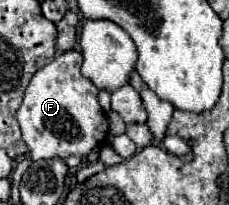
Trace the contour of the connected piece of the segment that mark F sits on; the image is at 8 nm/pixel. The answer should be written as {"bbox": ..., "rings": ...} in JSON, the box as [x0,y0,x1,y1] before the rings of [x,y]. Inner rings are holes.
{"bbox":[16,50,108,160],"rings":[[[68,50],[32,76],[24,92],[22,106],[16,112],[16,120],[20,124],[22,138],[32,160],[64,156],[84,158],[96,146],[102,146],[106,142],[108,118],[98,102],[98,88],[82,76],[80,66],[82,54]]]}

